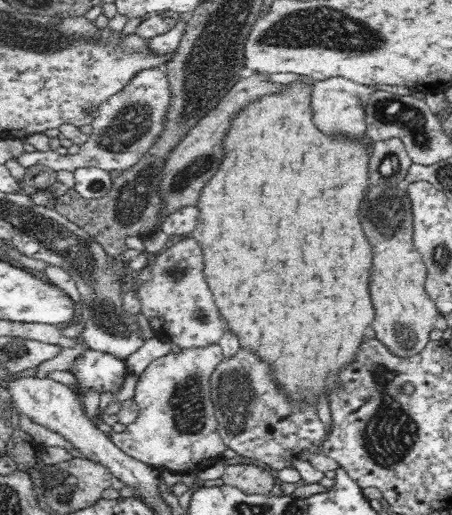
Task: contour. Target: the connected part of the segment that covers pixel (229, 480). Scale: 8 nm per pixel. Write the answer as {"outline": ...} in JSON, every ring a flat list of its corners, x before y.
{"outline":[[231,465,226,467,222,480,225,485,233,486,249,495,268,495,276,479,261,467]]}

